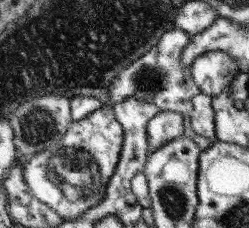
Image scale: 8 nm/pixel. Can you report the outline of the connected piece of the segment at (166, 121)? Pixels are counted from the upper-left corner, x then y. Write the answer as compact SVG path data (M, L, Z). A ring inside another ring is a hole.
M161 111L149 122L150 152L185 134L188 119L182 113Z

